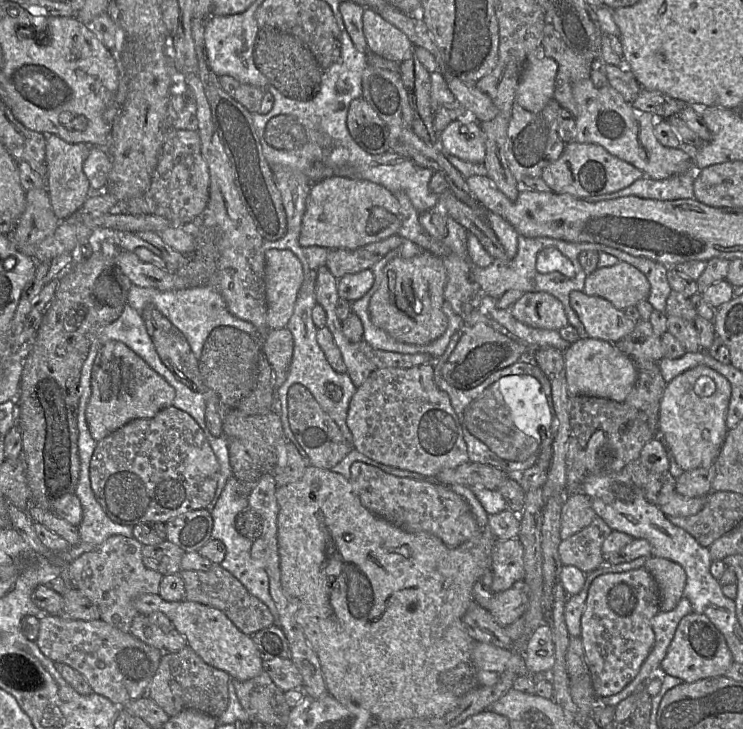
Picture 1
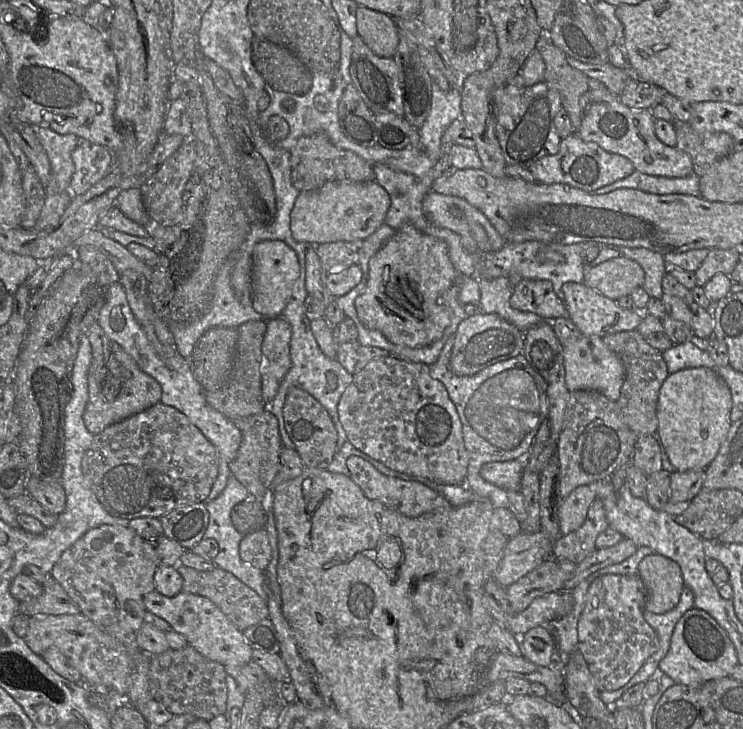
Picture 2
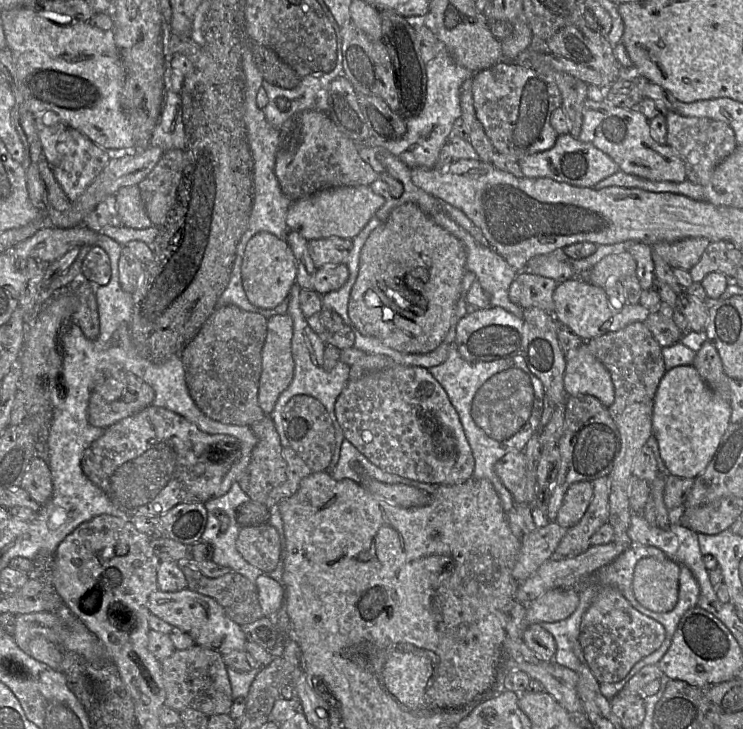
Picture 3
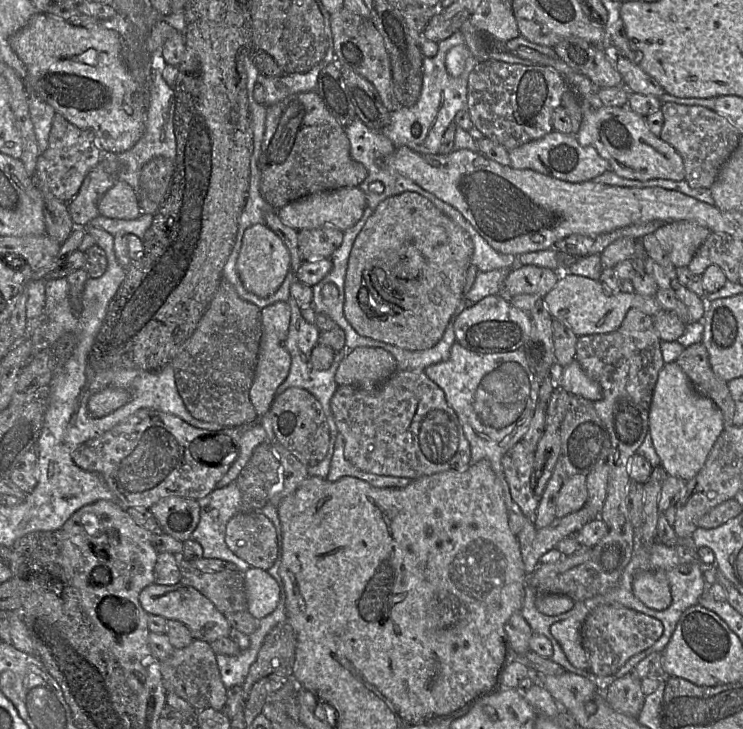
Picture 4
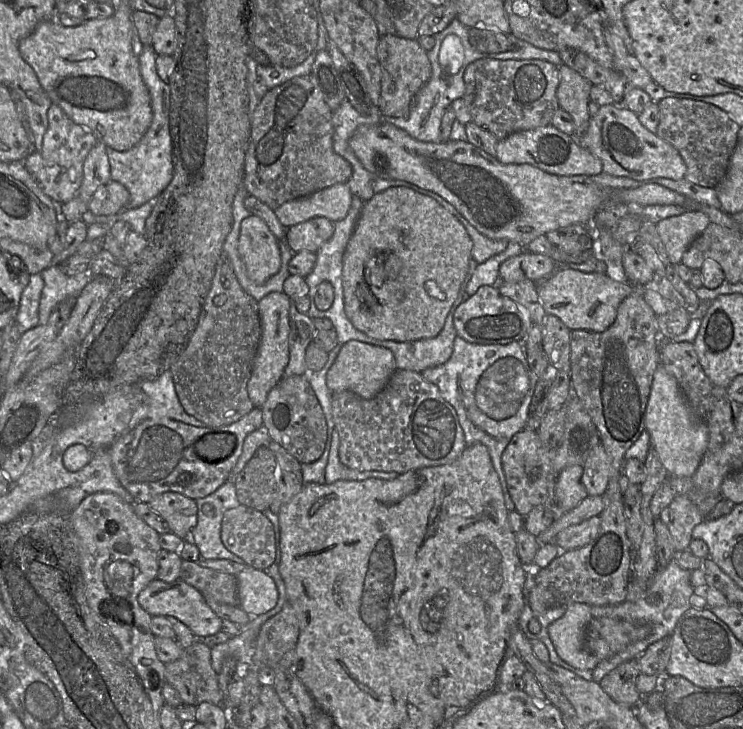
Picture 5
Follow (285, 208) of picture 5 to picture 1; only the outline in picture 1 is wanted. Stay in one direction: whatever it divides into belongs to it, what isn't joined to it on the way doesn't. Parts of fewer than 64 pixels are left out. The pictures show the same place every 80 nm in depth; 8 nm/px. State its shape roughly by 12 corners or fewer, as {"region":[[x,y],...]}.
{"region":[[312,185],[299,243],[354,250],[399,235],[381,185]]}

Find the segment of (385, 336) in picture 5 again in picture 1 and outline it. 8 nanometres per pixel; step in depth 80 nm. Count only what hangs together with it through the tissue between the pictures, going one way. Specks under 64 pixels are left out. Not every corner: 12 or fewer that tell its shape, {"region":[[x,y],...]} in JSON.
{"region":[[442,257],[391,259],[372,323],[424,345],[448,325]]}

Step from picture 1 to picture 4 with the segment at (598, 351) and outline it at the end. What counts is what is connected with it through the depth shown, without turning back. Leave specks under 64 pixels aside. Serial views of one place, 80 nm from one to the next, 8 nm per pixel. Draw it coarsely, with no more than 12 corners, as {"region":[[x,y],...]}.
{"region":[[575,359],[556,375],[571,395],[593,402],[603,397]]}

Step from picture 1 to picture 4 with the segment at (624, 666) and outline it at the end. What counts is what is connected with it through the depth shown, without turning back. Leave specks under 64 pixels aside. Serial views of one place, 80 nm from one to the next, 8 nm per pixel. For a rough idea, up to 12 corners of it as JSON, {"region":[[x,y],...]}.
{"region":[[618,603],[581,627],[590,672],[614,675],[654,645],[660,620]]}

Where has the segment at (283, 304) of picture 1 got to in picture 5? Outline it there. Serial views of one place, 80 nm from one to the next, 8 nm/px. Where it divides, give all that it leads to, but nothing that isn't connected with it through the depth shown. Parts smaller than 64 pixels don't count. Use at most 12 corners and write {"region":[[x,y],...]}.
{"region":[[256,215],[241,222],[238,252],[257,285],[280,269],[278,239]]}

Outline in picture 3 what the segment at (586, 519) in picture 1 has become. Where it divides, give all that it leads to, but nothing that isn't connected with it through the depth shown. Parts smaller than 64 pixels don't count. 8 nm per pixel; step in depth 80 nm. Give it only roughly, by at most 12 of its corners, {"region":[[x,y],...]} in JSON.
{"region":[[591,482],[570,485],[556,522],[575,526],[592,498]]}

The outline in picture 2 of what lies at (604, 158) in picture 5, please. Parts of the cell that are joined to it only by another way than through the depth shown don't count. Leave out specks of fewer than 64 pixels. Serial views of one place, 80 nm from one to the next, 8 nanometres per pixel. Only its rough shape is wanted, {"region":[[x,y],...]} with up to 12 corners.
{"region":[[606,87],[580,98],[574,133],[647,175],[683,178],[686,152],[657,138],[651,110]]}

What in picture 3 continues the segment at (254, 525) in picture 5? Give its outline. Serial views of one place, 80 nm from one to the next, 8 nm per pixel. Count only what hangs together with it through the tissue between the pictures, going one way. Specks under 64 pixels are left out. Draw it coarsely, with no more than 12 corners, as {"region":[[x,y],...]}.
{"region":[[265,522],[241,526],[236,549],[263,573],[275,569],[279,535]]}

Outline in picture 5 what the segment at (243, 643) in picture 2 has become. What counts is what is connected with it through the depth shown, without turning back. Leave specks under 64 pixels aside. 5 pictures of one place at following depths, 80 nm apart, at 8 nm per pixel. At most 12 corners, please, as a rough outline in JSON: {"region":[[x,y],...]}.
{"region":[[181,578],[151,581],[138,595],[151,616],[172,616],[197,639],[222,619]]}

